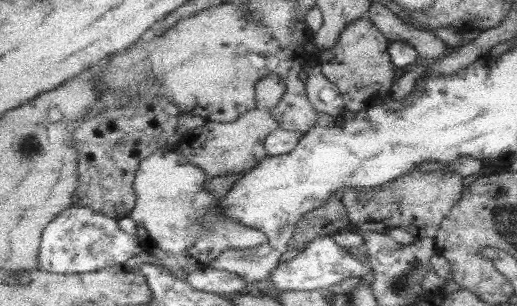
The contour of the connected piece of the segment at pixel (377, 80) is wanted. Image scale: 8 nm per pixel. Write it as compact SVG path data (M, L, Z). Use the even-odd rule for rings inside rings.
M364 16L350 23L342 32L334 48L318 50L315 59L320 63L324 76L340 90L345 108L356 113L376 105L386 105L392 100L392 86L396 82L396 65L389 53L390 40Z

